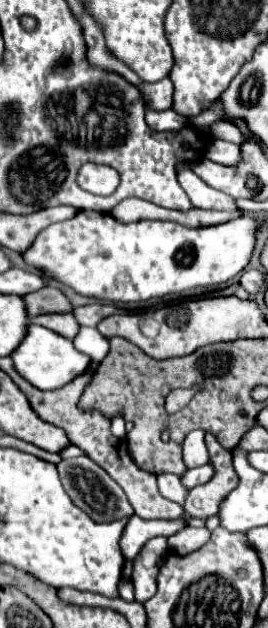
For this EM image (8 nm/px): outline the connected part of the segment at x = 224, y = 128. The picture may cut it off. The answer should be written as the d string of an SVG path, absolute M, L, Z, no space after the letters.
M214 122L210 126L210 134L218 136L222 140L230 140L234 144L242 144L242 140L244 140L242 134L240 134L240 130L234 124L228 124L228 122Z

